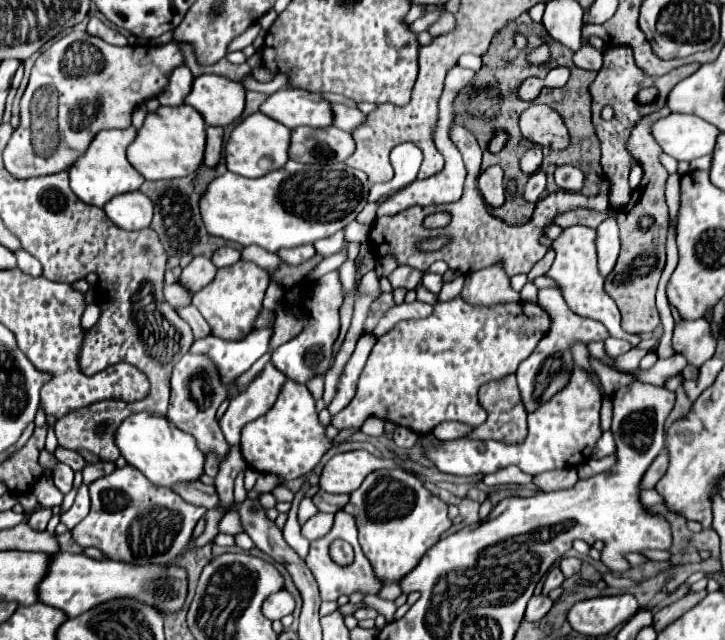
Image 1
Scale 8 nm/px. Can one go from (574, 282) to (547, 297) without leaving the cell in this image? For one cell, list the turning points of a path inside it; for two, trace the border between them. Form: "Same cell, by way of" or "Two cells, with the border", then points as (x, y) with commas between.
Two cells, with the border (559, 289), (573, 312), (604, 324), (609, 336)

